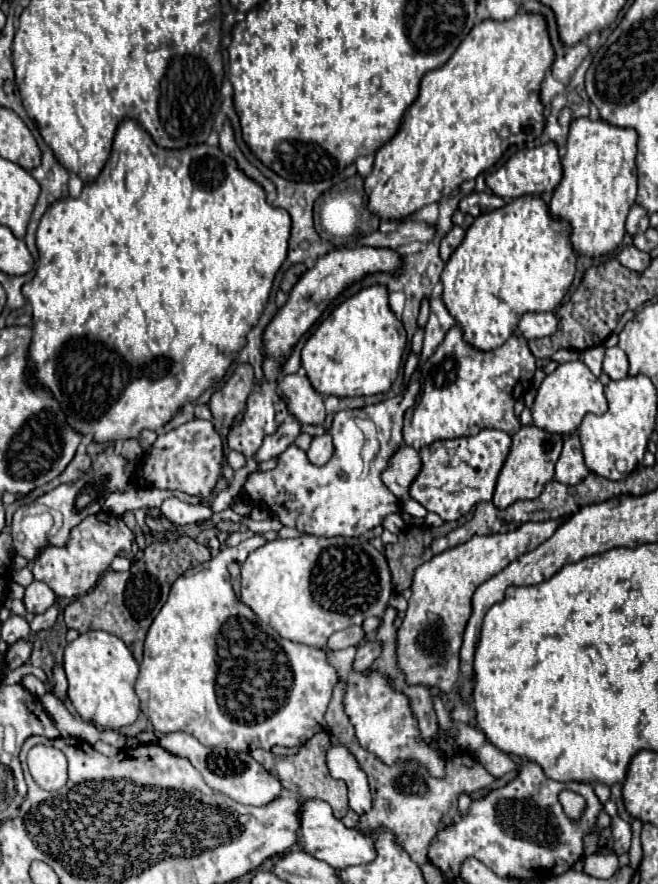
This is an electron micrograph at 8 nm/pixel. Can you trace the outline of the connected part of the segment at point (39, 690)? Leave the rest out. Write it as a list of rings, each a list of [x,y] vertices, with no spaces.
[[[26,675],[26,677],[22,679],[22,685],[24,685],[30,693],[34,693],[34,695],[38,695],[38,697],[42,697],[42,695],[46,693],[46,685],[44,685],[36,675]]]

